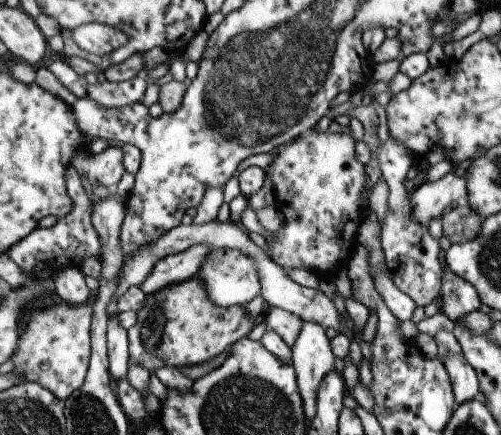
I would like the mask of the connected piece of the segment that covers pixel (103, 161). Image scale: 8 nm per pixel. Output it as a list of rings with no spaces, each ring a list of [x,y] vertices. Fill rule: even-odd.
[[[116,143],[96,154],[88,153],[84,148],[69,161],[76,173],[84,175],[91,186],[115,187],[124,172],[122,149]]]

